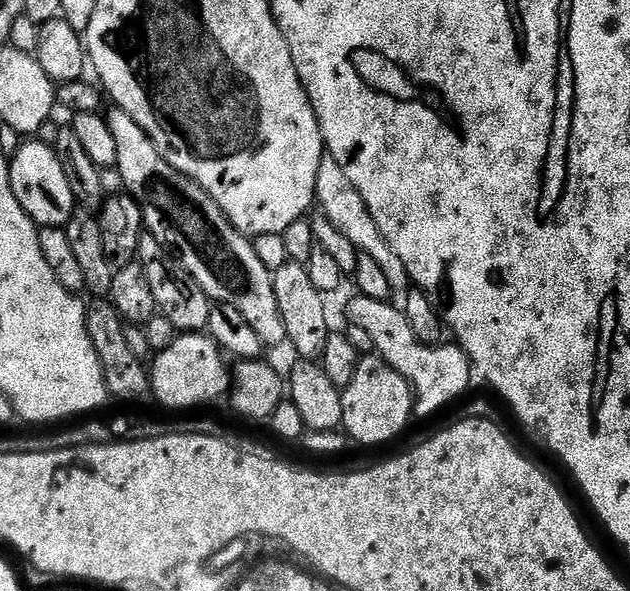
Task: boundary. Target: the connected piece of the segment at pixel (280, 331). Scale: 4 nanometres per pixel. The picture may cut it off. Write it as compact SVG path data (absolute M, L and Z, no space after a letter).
M112 105L111 111L106 111L105 117L109 124L109 132L113 132L113 141L117 144L117 160L114 169L119 170L119 178L123 181L122 189L132 196L139 206L142 214L143 224L146 233L152 234L167 251L177 259L180 266L201 284L203 291L211 297L212 303L223 303L237 308L249 326L260 337L264 347L284 345L287 342L287 333L285 324L279 318L279 309L277 308L277 292L273 292L273 280L271 279L273 270L271 266L261 264L260 258L255 251L255 244L252 239L243 234L221 212L221 208L189 176L177 172L157 152L153 140L143 131L141 124L129 116L120 106Z

